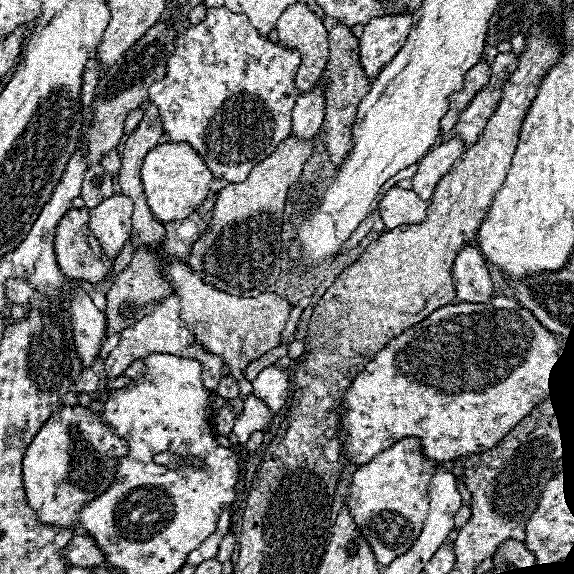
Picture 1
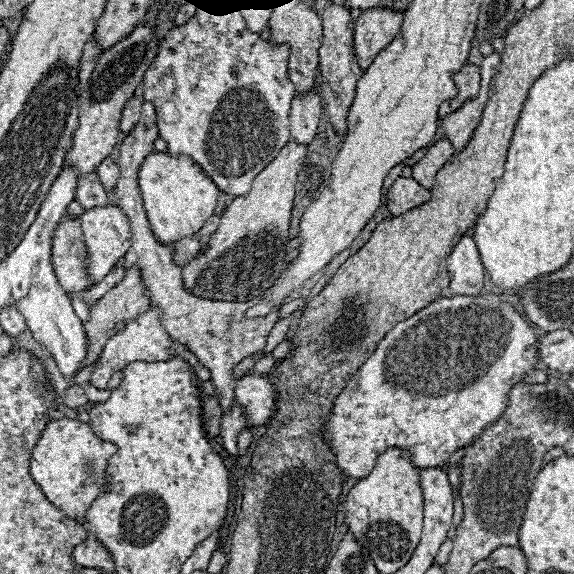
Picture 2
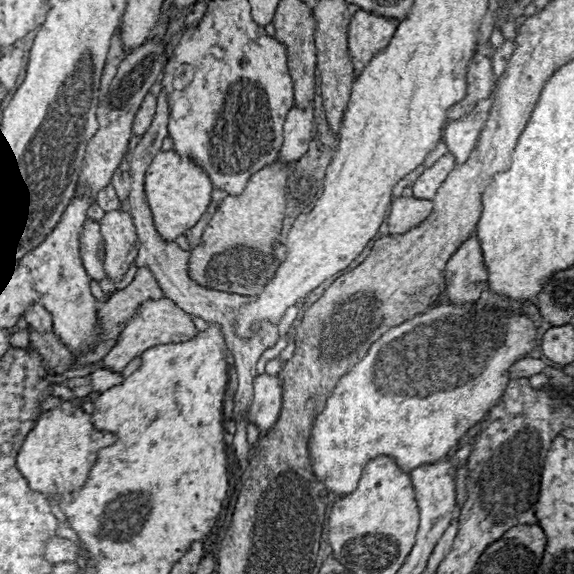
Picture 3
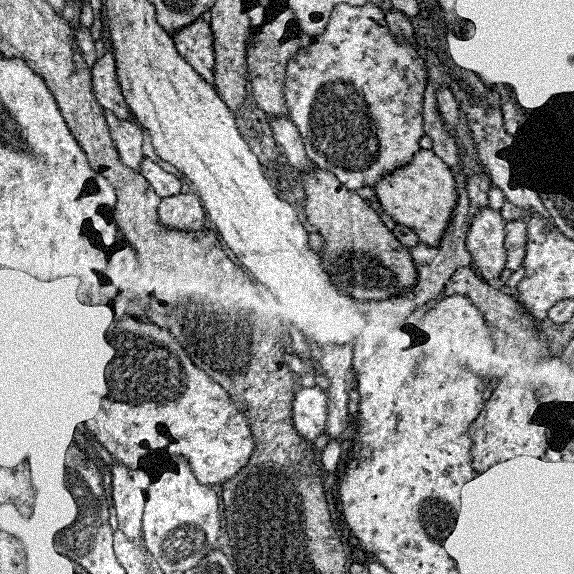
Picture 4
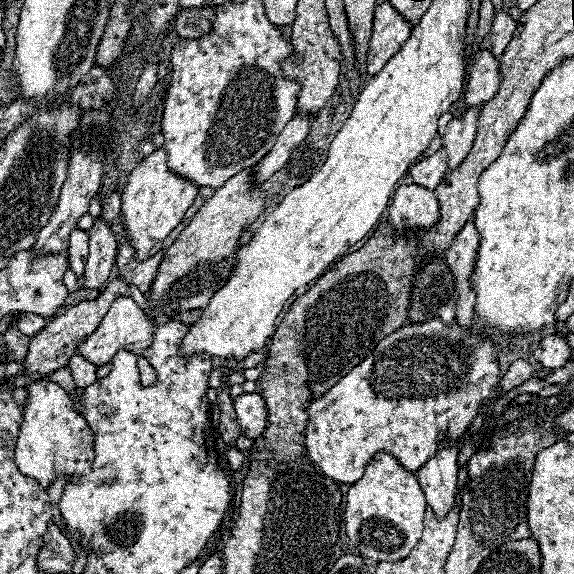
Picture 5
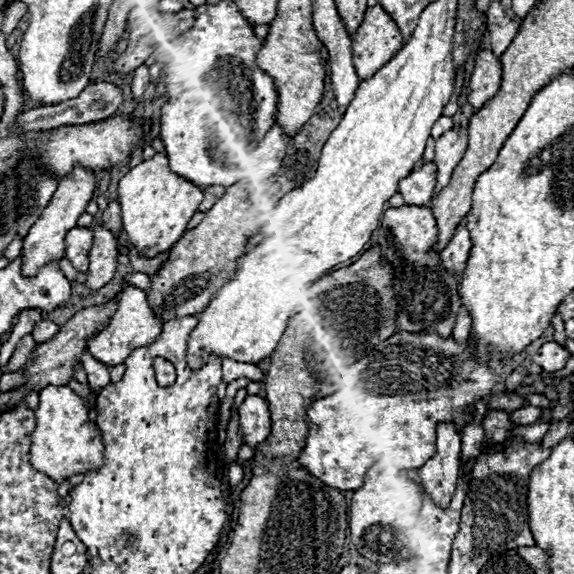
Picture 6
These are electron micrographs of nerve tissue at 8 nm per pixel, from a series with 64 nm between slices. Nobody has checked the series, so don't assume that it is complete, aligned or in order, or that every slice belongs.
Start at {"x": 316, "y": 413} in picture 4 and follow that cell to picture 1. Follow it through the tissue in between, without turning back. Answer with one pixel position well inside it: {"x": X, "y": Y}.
{"x": 272, "y": 385}

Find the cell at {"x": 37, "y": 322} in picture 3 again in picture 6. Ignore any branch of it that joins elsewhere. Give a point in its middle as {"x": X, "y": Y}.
{"x": 45, "y": 329}

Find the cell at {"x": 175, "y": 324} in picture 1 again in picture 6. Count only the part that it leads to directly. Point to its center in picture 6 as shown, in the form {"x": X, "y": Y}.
{"x": 134, "y": 326}

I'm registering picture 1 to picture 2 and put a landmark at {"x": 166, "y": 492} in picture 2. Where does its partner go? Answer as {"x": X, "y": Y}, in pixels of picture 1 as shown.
{"x": 170, "y": 488}

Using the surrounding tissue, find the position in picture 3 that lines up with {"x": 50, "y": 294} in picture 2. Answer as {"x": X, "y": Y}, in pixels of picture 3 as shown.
{"x": 73, "y": 286}

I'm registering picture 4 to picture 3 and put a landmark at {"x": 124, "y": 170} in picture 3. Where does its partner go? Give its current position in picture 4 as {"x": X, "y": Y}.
{"x": 475, "y": 168}

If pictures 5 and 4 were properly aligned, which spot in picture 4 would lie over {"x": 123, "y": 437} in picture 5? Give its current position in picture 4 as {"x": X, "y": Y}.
{"x": 442, "y": 432}

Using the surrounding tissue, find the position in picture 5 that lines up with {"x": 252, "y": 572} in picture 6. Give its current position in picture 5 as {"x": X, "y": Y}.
{"x": 255, "y": 559}

